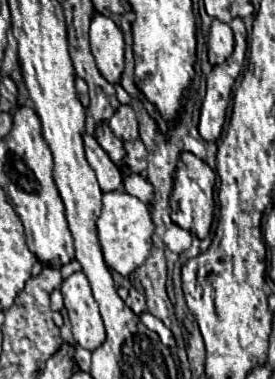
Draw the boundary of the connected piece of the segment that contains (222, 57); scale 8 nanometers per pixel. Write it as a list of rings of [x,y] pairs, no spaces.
[[[212,19],[212,27],[210,27],[210,35],[208,35],[208,59],[212,65],[220,65],[224,63],[234,51],[234,35],[232,29],[218,21]]]

